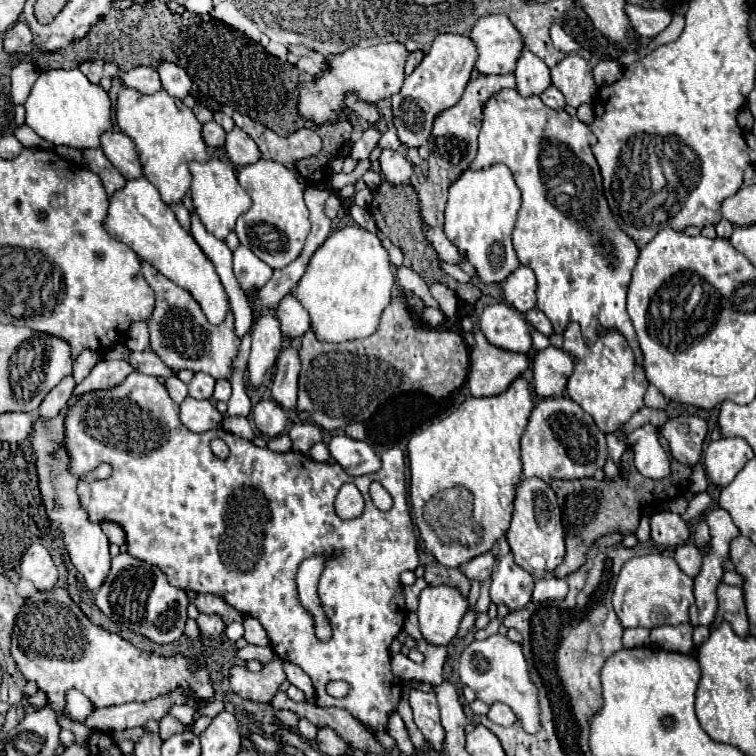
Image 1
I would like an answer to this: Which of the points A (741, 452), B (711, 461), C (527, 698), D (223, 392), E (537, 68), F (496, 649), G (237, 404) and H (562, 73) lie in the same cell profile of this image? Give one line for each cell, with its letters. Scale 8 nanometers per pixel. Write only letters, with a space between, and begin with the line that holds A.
A B
C F
D
E
G
H

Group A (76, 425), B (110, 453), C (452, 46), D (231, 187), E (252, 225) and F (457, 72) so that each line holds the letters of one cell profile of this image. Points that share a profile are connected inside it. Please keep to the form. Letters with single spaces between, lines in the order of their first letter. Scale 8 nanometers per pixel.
A B
C F
D
E

